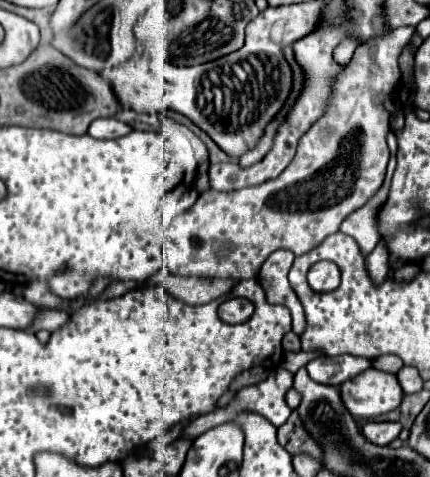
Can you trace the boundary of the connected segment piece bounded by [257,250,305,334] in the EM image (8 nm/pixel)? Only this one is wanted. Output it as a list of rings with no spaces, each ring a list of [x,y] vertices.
[[[277,250],[273,252],[265,264],[261,266],[259,270],[259,284],[263,286],[265,294],[267,296],[267,302],[271,304],[283,304],[291,310],[291,316],[293,316],[293,332],[301,334],[305,330],[305,314],[303,314],[303,306],[301,306],[301,300],[299,296],[295,294],[295,290],[291,288],[289,280],[287,280],[287,274],[289,274],[289,268],[293,264],[293,254],[287,252],[287,250]]]

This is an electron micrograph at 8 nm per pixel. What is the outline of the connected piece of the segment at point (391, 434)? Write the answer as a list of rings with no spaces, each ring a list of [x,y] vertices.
[[[367,422],[363,426],[363,434],[365,438],[369,438],[373,444],[381,444],[387,446],[389,442],[393,442],[401,432],[401,424],[399,422]]]

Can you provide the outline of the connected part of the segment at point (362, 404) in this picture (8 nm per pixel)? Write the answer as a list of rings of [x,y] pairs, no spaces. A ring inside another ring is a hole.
[[[367,370],[357,378],[341,384],[341,396],[355,418],[375,418],[395,410],[403,402],[403,390],[395,374]]]

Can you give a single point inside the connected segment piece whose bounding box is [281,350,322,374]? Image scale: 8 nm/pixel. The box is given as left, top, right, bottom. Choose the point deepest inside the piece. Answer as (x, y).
(292, 361)

